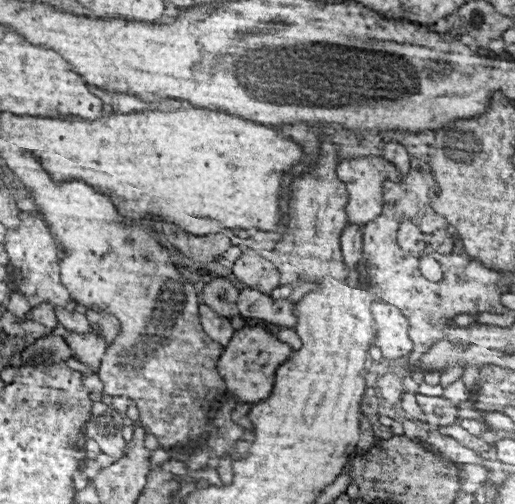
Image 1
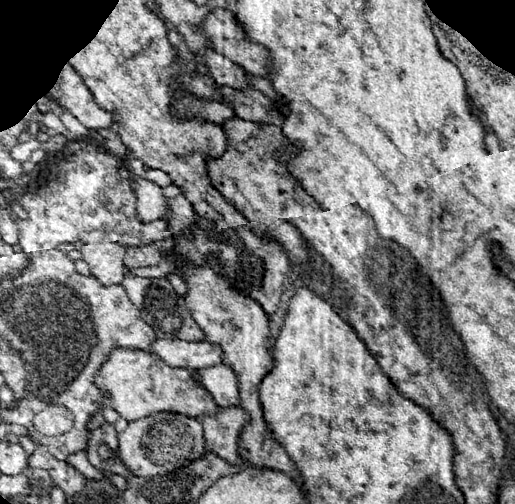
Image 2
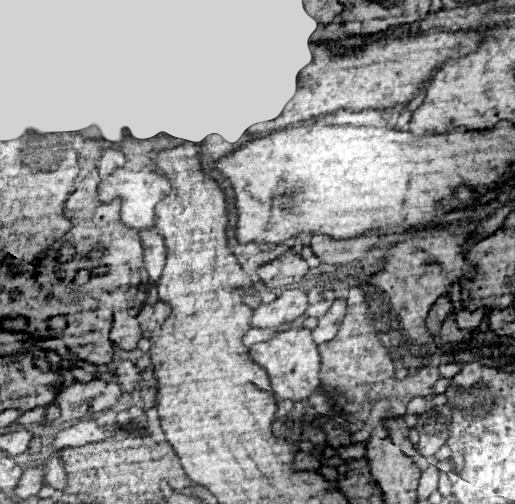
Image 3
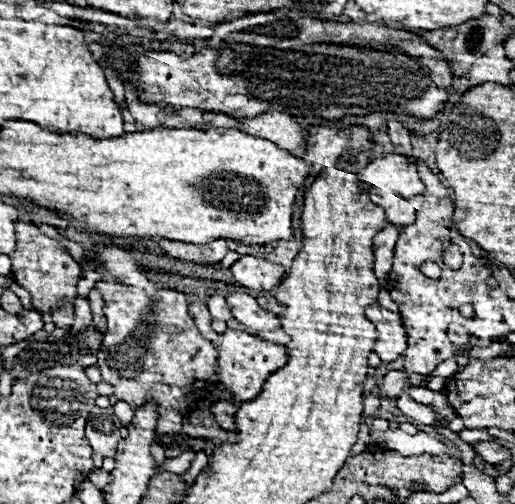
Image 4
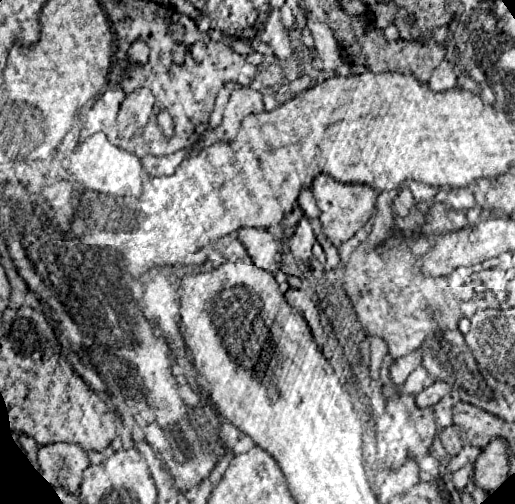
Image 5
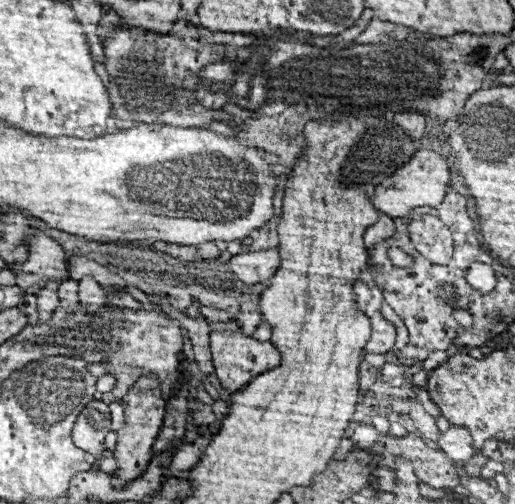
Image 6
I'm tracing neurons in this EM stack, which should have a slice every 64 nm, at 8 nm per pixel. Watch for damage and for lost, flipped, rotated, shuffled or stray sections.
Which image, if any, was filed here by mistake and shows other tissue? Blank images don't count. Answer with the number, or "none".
2

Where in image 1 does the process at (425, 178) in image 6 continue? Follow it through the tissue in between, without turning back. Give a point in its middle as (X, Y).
(364, 177)

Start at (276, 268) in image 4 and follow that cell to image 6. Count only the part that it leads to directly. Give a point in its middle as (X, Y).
(257, 268)

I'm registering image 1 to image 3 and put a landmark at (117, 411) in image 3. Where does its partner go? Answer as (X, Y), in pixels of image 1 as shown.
(404, 423)

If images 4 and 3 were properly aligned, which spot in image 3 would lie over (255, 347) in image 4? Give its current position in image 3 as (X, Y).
(280, 346)

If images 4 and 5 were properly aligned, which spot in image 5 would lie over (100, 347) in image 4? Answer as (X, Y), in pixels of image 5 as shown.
(440, 340)

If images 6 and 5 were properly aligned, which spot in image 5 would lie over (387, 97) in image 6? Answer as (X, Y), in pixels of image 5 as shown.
(44, 233)

